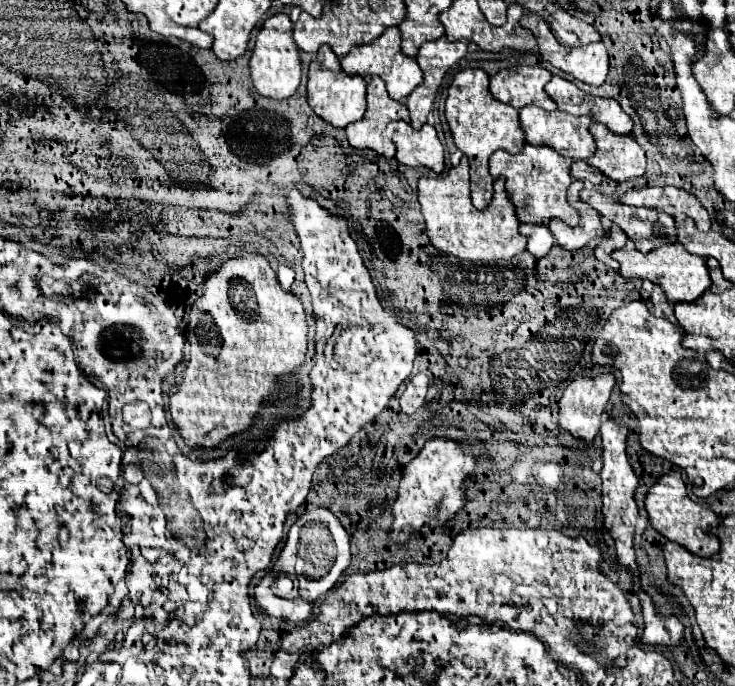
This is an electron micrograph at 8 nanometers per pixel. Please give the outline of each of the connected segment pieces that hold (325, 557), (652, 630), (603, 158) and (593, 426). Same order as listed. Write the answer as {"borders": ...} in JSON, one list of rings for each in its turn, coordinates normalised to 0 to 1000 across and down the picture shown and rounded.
{"borders":[[[[438,762],[414,765],[405,789],[403,835],[414,841],[441,841],[454,824],[457,794],[449,774]]],[[[865,862],[871,882],[873,882],[873,897],[876,897],[876,923],[873,923],[873,937],[879,940],[903,940],[903,943],[922,943],[931,926],[931,911],[920,899],[898,902],[893,897],[893,885],[887,873],[876,862]]],[[[805,179],[800,191],[811,206],[811,223],[800,238],[816,246],[819,255],[844,267],[865,261],[876,252],[879,226],[860,197],[838,197],[816,179]]],[[[822,544],[816,550],[789,550],[778,555],[762,582],[762,625],[773,628],[784,640],[805,646],[816,628],[816,605],[824,596],[835,564],[835,547]]]]}

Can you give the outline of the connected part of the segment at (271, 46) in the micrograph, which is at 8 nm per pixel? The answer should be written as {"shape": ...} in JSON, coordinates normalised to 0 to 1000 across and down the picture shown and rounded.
{"shape":[[[370,22],[359,31],[351,45],[343,83],[340,83],[340,109],[346,130],[367,144],[389,144],[400,138],[408,124],[408,77],[397,57],[397,31],[392,22]]]}

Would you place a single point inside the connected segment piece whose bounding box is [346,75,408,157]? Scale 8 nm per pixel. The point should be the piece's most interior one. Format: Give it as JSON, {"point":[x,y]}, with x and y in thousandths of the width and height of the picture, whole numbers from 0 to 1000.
{"point":[499,194]}

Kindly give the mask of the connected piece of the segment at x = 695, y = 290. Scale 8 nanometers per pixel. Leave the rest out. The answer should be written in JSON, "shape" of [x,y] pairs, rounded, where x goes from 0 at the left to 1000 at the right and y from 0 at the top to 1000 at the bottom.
{"shape":[[[852,351],[852,357],[841,366],[833,369],[833,375],[844,383],[844,401],[854,404],[854,407],[882,407],[887,413],[895,413],[901,418],[901,424],[906,427],[909,439],[922,442],[922,439],[947,439],[947,433],[952,433],[963,418],[966,418],[966,401],[963,401],[963,389],[961,380],[950,372],[936,369],[933,363],[928,363],[925,354],[914,354],[914,357],[901,357],[895,363],[890,363],[887,369],[876,372],[871,369],[860,351]]]}

